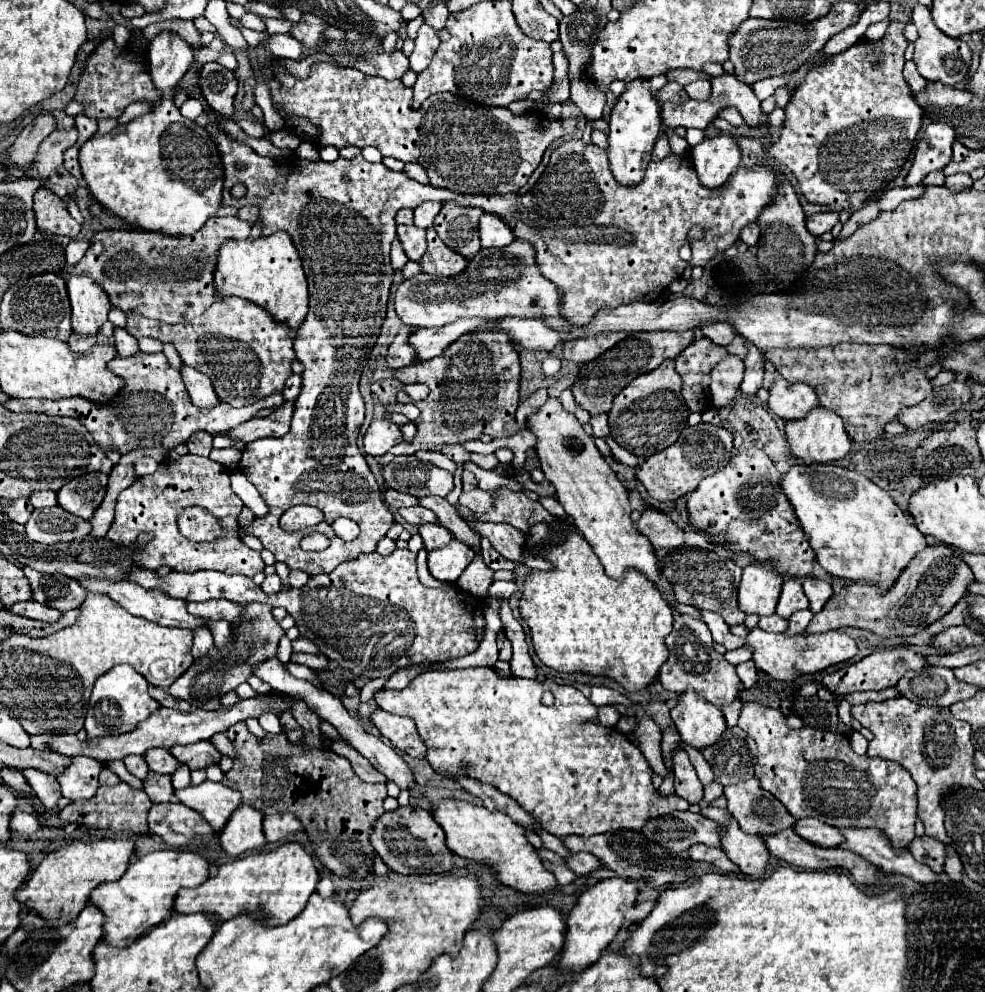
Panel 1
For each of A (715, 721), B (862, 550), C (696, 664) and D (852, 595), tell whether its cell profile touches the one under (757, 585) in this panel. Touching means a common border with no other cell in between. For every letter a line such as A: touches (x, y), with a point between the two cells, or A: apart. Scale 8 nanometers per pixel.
A: apart
B: apart
C: apart
D: apart

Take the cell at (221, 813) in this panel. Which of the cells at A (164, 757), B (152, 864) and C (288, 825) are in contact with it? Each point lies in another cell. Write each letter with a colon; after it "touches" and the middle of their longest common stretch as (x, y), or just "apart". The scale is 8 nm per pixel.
A: apart
B: apart
C: apart

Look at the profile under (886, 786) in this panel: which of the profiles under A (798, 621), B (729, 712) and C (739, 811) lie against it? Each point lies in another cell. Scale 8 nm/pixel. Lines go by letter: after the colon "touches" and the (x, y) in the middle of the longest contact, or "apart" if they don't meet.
A: apart
B: touches (738, 716)
C: touches (775, 797)

